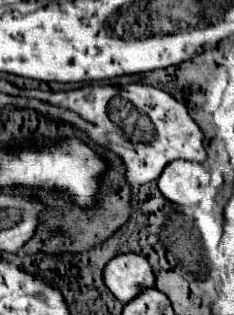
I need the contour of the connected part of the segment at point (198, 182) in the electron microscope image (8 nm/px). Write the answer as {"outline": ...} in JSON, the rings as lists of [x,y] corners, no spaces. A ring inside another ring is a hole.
{"outline":[[[177,160],[165,166],[159,178],[161,194],[175,204],[197,204],[209,184],[209,172],[197,162]]]}

